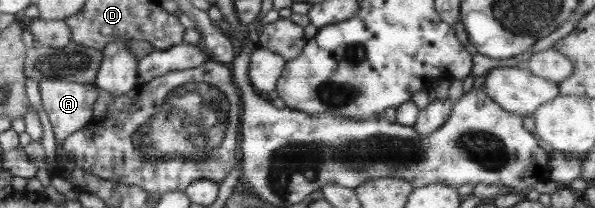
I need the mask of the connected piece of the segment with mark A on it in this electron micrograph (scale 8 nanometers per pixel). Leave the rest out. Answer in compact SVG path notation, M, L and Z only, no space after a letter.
M41 79L38 83L39 94L41 94L41 106L45 114L49 116L49 122L53 126L55 143L57 146L57 166L56 173L62 178L71 178L74 166L67 166L63 158L63 146L70 135L80 131L81 128L92 121L93 107L97 102L97 86L95 84L78 84L64 81L63 79Z

